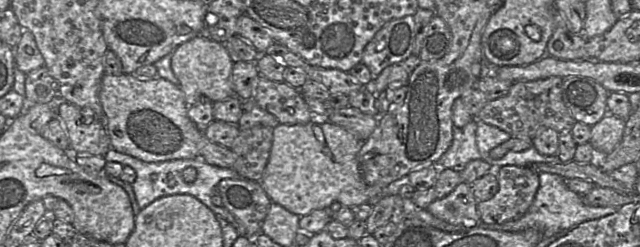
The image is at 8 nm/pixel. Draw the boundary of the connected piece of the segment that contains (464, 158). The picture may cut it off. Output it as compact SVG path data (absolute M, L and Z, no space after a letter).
M477 119L462 128L453 128L453 140L447 151L437 161L438 169L446 168L460 172L473 160L481 159L476 143Z

